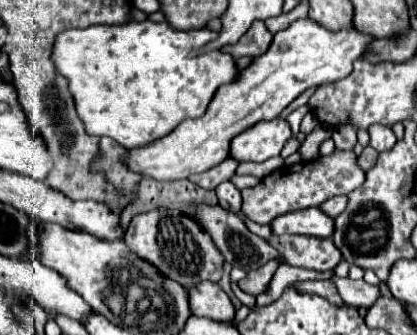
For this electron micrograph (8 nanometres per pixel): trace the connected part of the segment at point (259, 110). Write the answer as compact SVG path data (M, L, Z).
M297 19L289 29L279 31L267 49L247 69L241 71L235 83L217 89L207 113L199 119L183 121L169 135L127 151L123 165L133 173L157 181L187 179L193 173L203 173L229 157L229 143L235 135L253 127L259 121L271 121L295 101L305 89L319 87L345 79L353 71L353 63L363 59L373 43L373 35L365 35L355 27L349 31L325 31L313 19Z

